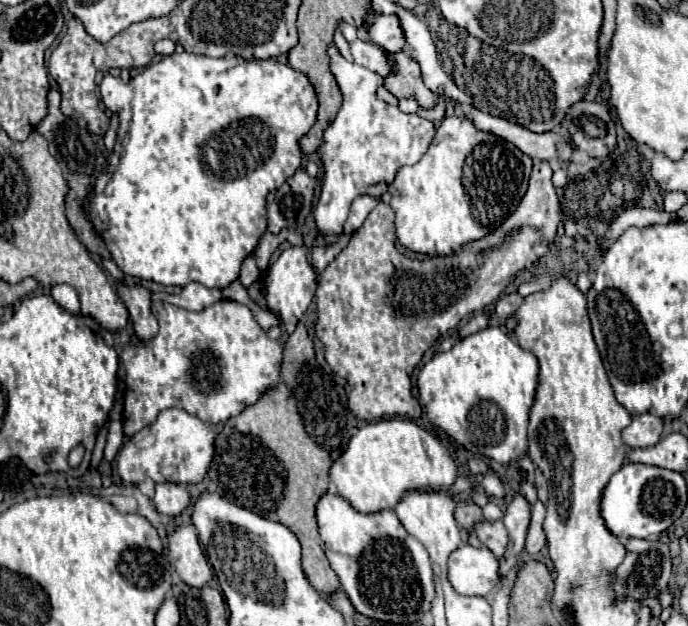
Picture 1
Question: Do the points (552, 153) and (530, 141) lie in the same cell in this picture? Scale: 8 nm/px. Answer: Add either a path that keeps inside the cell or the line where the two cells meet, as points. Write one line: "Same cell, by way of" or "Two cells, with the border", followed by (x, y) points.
Same cell, by way of (540, 150)

